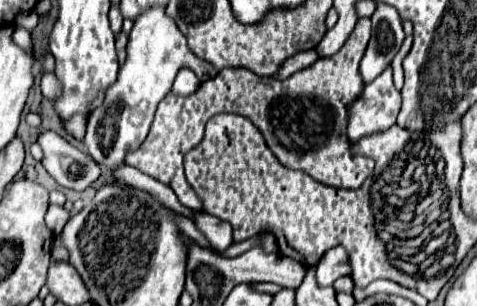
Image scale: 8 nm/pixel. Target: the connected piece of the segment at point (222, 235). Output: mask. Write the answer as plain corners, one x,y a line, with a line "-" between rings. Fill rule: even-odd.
193,210
193,222
195,222
197,230
209,240
209,244
215,250
227,250
233,244
231,226
225,220
211,216
209,212
195,212

